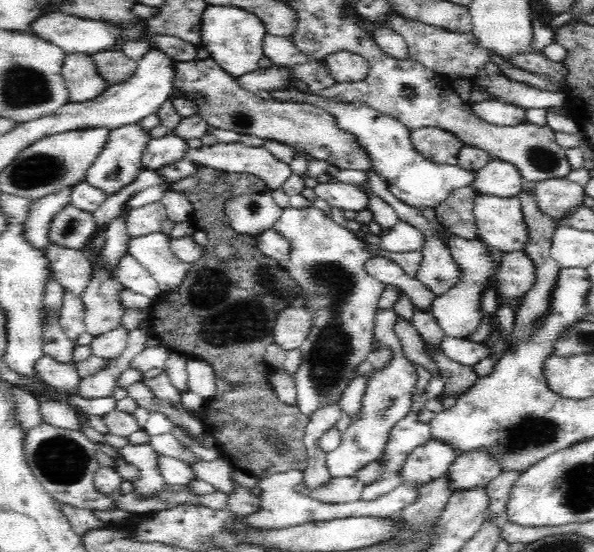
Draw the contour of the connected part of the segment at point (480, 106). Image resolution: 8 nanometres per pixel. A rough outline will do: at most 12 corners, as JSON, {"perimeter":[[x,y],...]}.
{"perimeter":[[487,99],[471,103],[483,120],[497,126],[531,123],[527,110]]}

